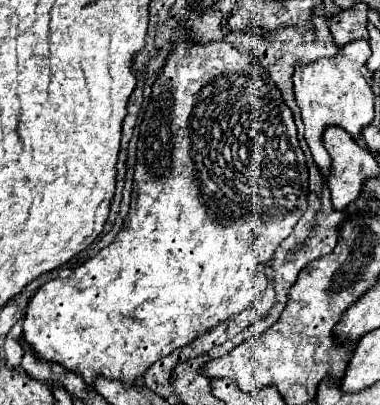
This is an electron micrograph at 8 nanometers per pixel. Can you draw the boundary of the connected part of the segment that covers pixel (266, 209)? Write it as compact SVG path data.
M176 41L172 55L168 57L168 61L166 61L166 65L164 65L164 69L162 69L162 75L158 75L156 81L154 81L154 85L152 85L152 97L150 97L150 103L148 103L144 121L142 121L142 125L140 125L140 137L138 137L138 149L136 149L136 173L134 173L134 189L132 189L130 213L128 213L128 217L124 219L122 231L120 231L120 233L116 235L116 239L114 239L108 247L104 247L98 255L94 255L92 259L88 259L84 265L76 267L76 269L74 269L74 279L72 279L72 277L70 277L70 279L52 279L52 281L48 281L46 285L42 285L42 287L32 295L32 299L28 301L28 307L26 307L26 315L24 315L24 335L22 335L22 337L24 337L24 341L32 347L34 355L36 355L38 359L60 363L64 369L70 369L72 373L80 375L80 377L88 383L88 387L94 387L96 377L106 377L106 379L114 379L114 381L120 381L120 383L126 383L126 385L134 385L136 379L142 377L142 375L146 373L146 369L152 367L158 359L170 355L170 351L174 351L174 349L180 349L180 347L192 343L196 337L200 337L202 333L212 331L212 329L218 327L222 321L226 321L226 319L238 315L238 313L244 311L256 297L260 297L260 295L264 293L264 289L266 289L266 285L268 285L268 279L266 279L264 269L266 269L268 261L272 259L272 255L274 255L274 251L276 251L276 247L280 245L280 241L286 239L286 237L292 233L292 227L298 223L298 219L302 217L302 213L308 209L308 201L306 201L306 199L308 199L308 167L306 167L306 157L304 157L304 153L302 153L302 149L300 149L300 145L298 145L296 125L294 125L294 119L292 119L292 111L290 111L288 105L282 101L282 95L280 95L278 87L276 87L274 81L268 77L268 73L260 67L260 63L256 63L250 53L240 53L240 51L238 51L234 45L230 45L230 43L212 41L212 43L208 43L208 45L194 45L194 43L188 43L188 41Z

